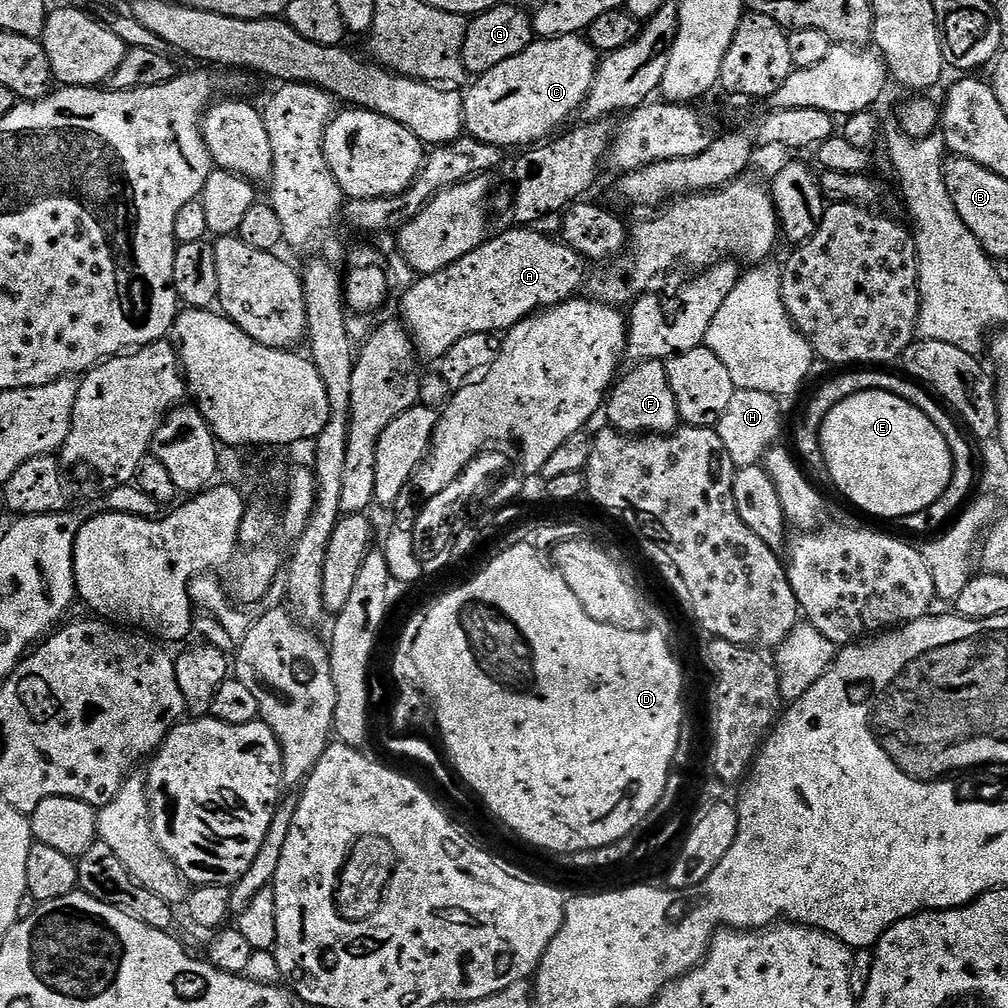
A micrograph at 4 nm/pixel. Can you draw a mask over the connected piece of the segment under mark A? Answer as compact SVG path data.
M512 226L509 232L504 232L501 236L493 235L485 240L482 246L466 254L466 258L437 272L421 275L417 284L409 286L408 293L400 304L401 310L404 311L402 320L421 357L429 356L432 362L439 361L440 357L450 350L450 346L454 346L458 338L466 338L466 334L507 333L519 320L525 320L537 310L553 308L563 300L573 299L579 293L576 292L579 288L581 291L586 280L584 257L579 256L569 244L559 239L551 240L550 237L536 231L540 230L533 230L528 226Z

